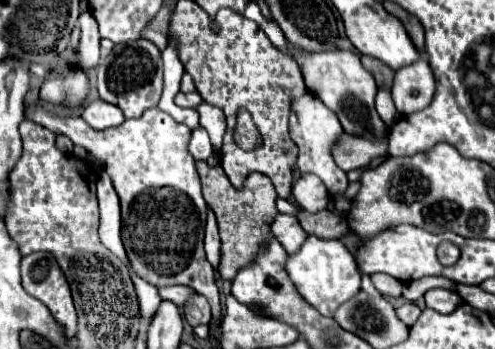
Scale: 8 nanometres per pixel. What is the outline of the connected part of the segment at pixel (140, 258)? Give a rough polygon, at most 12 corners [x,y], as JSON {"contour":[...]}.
{"contour":[[24,107],[120,197],[132,273],[218,317],[190,129],[156,107],[106,131]]}

